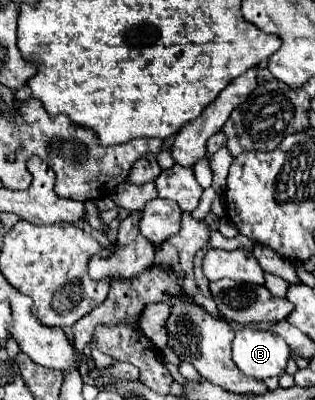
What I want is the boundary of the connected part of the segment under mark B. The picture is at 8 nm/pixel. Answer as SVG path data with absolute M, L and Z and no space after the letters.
M243 327L233 339L233 361L247 377L279 377L285 371L289 355L287 343L271 331Z

